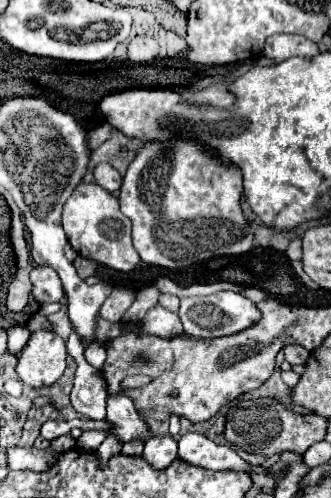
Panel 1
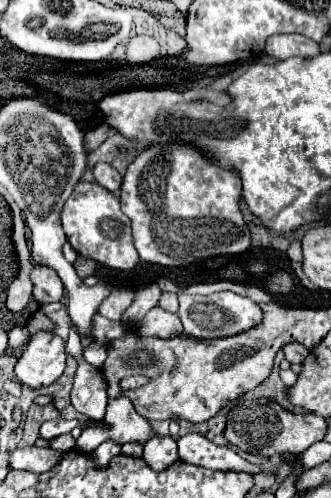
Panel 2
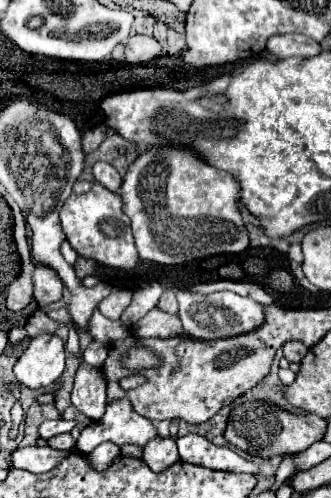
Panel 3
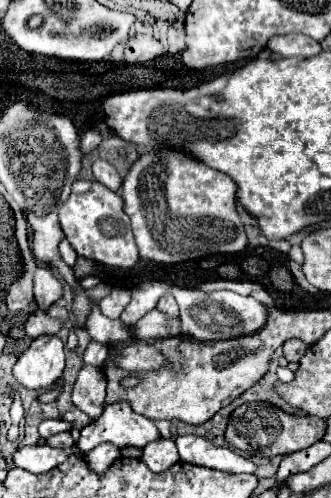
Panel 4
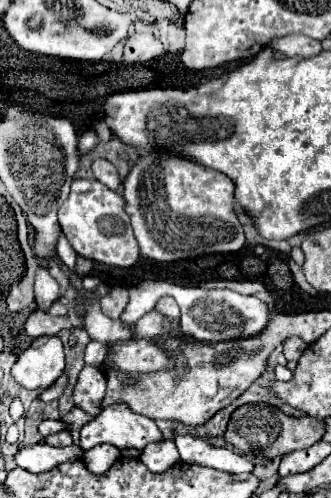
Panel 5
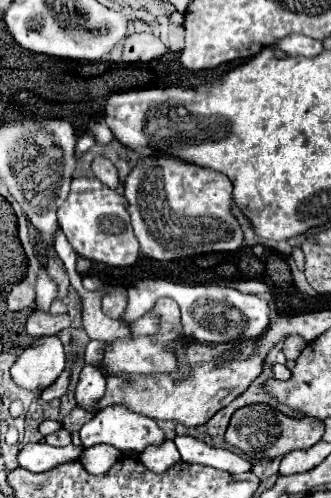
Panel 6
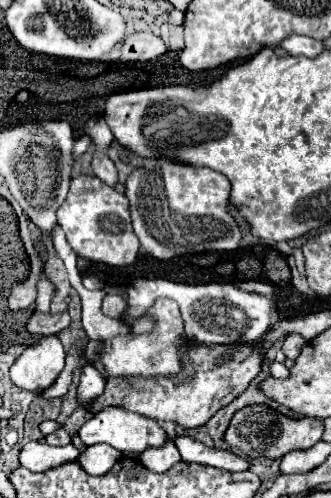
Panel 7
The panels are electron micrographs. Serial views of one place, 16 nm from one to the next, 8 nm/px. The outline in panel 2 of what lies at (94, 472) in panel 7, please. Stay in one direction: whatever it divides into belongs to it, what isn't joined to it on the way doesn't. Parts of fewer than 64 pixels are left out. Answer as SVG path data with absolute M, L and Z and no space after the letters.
M106 440L94 452L90 452L90 458L96 464L96 468L106 468L110 464L110 460L114 456L118 456L118 454L120 454L120 446L116 442L112 442L112 440Z

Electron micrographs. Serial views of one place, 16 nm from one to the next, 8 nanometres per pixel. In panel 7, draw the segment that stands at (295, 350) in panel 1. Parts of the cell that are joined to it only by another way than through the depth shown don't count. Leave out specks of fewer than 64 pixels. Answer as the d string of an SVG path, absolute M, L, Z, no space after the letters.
M290 334L290 336L284 338L284 346L282 346L282 350L284 350L286 358L296 360L296 356L298 356L300 350L304 348L304 344L306 344L304 336L300 336L300 334Z

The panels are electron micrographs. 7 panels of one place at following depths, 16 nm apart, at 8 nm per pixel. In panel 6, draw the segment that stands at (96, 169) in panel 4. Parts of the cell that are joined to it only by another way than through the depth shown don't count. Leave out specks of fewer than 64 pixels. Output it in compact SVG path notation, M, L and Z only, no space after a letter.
M96 156L92 160L92 170L94 170L94 176L98 180L102 180L106 186L110 186L110 188L116 188L118 186L116 166L106 156Z

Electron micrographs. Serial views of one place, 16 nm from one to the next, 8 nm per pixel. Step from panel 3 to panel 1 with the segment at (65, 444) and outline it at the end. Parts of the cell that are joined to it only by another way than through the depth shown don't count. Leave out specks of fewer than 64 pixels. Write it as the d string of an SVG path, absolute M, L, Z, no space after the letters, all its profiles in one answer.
M64 434L64 436L58 436L50 442L50 448L56 450L56 452L66 452L66 450L72 450L72 446L76 446L76 440L70 436L70 434Z

